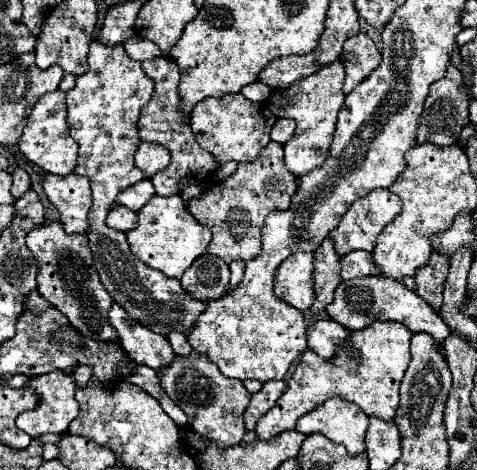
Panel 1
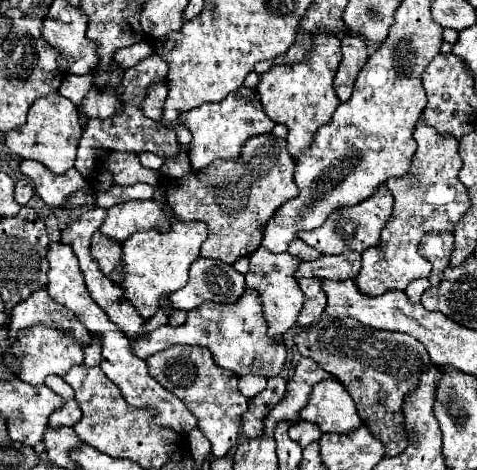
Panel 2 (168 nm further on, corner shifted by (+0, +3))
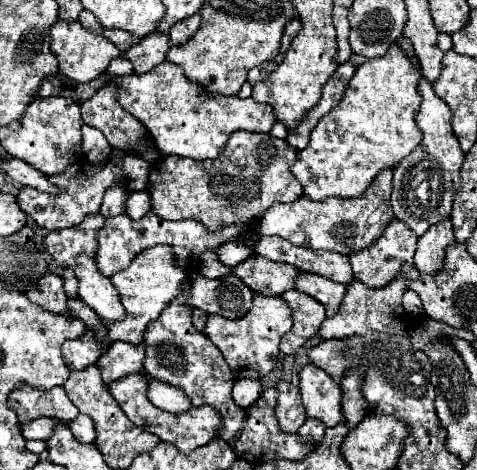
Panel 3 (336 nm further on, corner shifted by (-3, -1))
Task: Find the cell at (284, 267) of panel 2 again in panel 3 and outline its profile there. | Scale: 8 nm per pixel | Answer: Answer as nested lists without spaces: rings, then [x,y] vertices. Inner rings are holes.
[[[254,295],[254,305],[250,313],[242,319],[230,321],[218,315],[208,315],[208,323],[204,327],[204,335],[212,339],[212,343],[222,351],[226,363],[232,367],[234,379],[262,379],[276,367],[278,361],[278,345],[284,333],[292,327],[292,311],[282,297],[264,297]]]

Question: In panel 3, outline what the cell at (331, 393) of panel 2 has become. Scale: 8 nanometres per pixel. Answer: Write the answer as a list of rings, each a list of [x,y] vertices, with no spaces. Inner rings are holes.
[[[310,363],[300,371],[300,395],[308,417],[324,421],[326,427],[344,421],[342,391],[324,369]]]

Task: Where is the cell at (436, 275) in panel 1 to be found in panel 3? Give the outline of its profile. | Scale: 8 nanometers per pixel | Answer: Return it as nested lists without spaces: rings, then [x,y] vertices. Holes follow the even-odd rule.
[[[450,219],[436,223],[436,227],[432,227],[428,233],[424,233],[418,239],[418,249],[414,255],[416,269],[430,273],[430,275],[440,271],[442,263],[444,263],[444,249],[452,241],[454,241],[454,233],[452,233]]]

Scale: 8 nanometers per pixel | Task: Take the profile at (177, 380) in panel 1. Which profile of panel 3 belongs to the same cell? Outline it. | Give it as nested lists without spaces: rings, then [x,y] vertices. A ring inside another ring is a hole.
[[[190,283],[182,285],[182,293],[176,295],[168,307],[162,311],[162,315],[148,325],[144,331],[144,345],[146,345],[146,359],[144,359],[144,371],[150,373],[154,379],[162,379],[174,387],[180,387],[192,401],[192,407],[200,405],[212,405],[222,415],[222,431],[220,439],[230,441],[240,431],[246,413],[232,401],[232,371],[228,363],[224,361],[222,353],[214,343],[196,327],[192,325],[192,307],[188,305],[188,291]]]

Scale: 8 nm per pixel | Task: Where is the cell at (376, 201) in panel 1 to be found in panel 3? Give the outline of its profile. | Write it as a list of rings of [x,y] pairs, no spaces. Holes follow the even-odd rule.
[[[392,169],[382,171],[382,175],[376,175],[376,179],[368,185],[368,191],[364,191],[364,195],[354,199],[328,197],[324,201],[310,201],[308,197],[300,197],[290,203],[276,203],[264,213],[264,217],[260,217],[258,233],[278,235],[300,247],[328,249],[350,255],[352,251],[360,251],[372,245],[386,229],[388,219],[394,217],[390,209],[390,193],[392,193]]]

